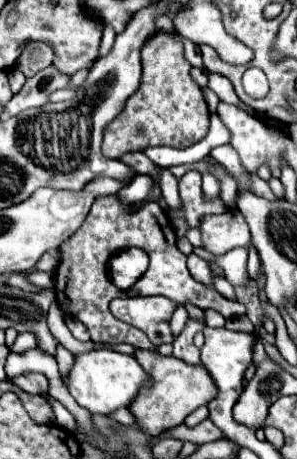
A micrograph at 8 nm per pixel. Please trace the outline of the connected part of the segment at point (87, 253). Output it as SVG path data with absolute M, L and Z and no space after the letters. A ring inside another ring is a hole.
M115 195L99 197L93 203L85 223L79 227L79 231L69 241L65 241L61 245L59 251L61 251L61 263L59 263L59 271L57 271L59 283L55 285L57 303L67 315L79 319L89 329L93 343L113 343L113 345L131 343L137 349L157 351L157 345L153 345L143 331L121 323L119 319L115 319L109 313L109 303L115 297L163 295L173 301L181 301L181 303L185 301L185 303L197 305L199 309L213 309L213 311L221 313L225 319L246 314L243 303L223 297L213 285L203 285L189 275L187 265L185 265L187 257L177 249L175 231L171 229L169 217L159 207L158 202L149 202L141 209L129 213L127 205L121 205ZM129 247L145 249L151 263L149 263L149 269L145 271L145 275L139 279L139 283L135 283L131 289L123 291L109 281L107 261L117 251L123 251Z

